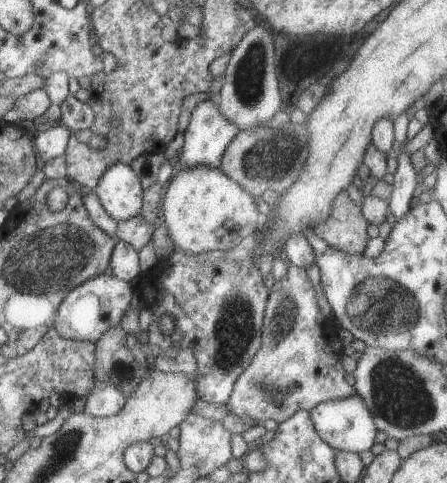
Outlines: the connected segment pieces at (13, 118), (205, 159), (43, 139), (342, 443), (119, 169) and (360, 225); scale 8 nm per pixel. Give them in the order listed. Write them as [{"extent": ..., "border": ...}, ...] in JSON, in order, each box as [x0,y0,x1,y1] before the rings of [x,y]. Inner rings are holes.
[{"extent":[2,88,53,125],"border":[[[38,88],[30,94],[18,99],[18,102],[2,117],[2,120],[15,125],[23,125],[25,120],[32,120],[36,116],[44,116],[53,102],[46,88]]]},{"extent":[178,98,240,170],"border":[[[209,98],[200,102],[195,106],[188,128],[183,134],[185,143],[181,148],[178,168],[182,170],[197,164],[207,164],[219,168],[226,147],[239,132],[240,130],[236,124],[227,121],[223,117],[217,99]]]},{"extent":[36,121,75,163],"border":[[[62,121],[52,123],[51,127],[36,135],[37,151],[40,154],[42,163],[50,162],[62,154],[67,154],[69,144],[75,132],[68,126],[64,125]]]},{"extent":[309,395,377,454],"border":[[[358,395],[317,404],[309,413],[320,438],[336,452],[350,451],[360,454],[372,448],[377,430],[370,411]]]},{"extent":[95,165,145,222],"border":[[[112,165],[102,174],[95,191],[104,210],[119,222],[141,214],[145,190],[131,165]]]},{"extent":[313,190,369,255],"border":[[[344,190],[334,197],[328,218],[316,223],[313,229],[330,246],[355,255],[365,251],[369,225],[362,214],[360,203],[350,199]]]}]

